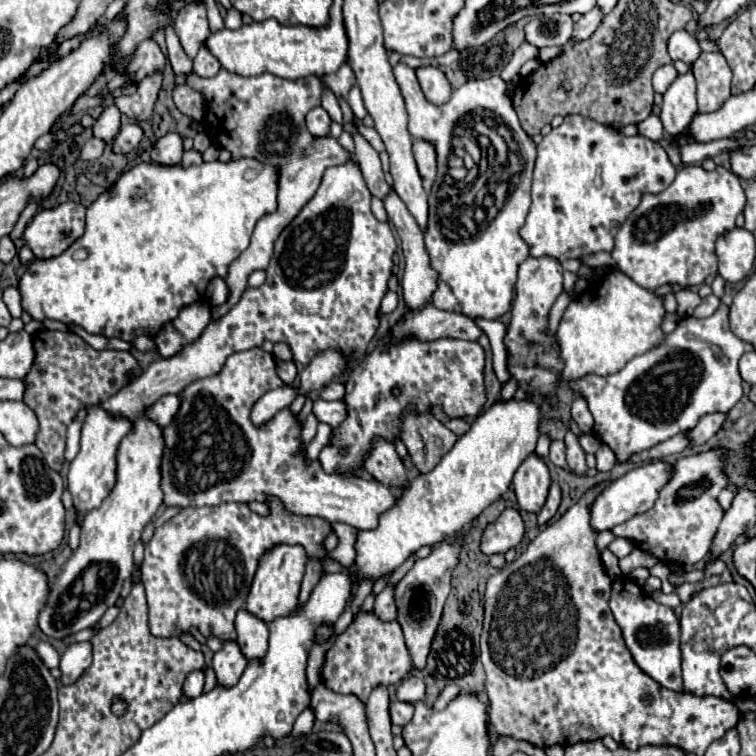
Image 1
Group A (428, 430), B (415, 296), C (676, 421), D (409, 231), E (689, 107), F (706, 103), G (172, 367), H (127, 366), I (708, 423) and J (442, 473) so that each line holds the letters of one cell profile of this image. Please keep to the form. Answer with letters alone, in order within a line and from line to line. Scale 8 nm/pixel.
A
B D
C
E
F
G
H
I
J

